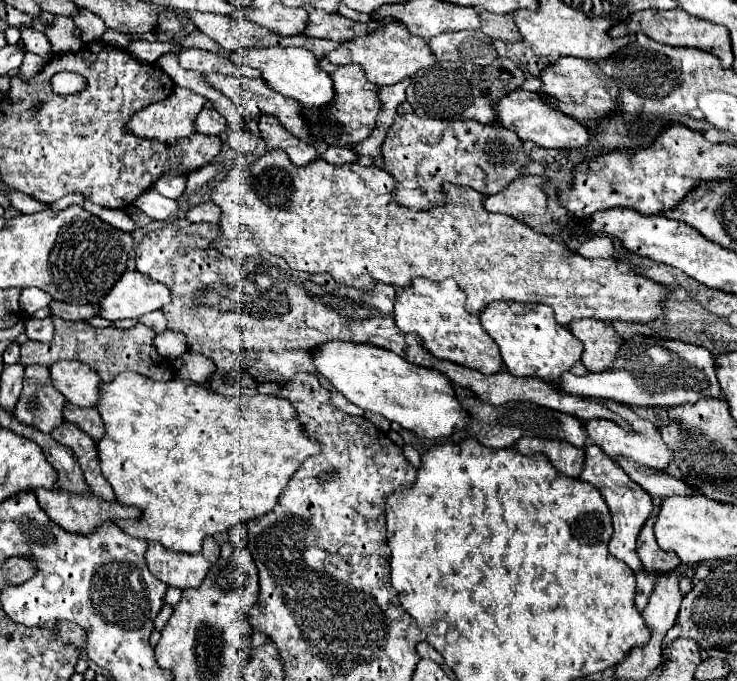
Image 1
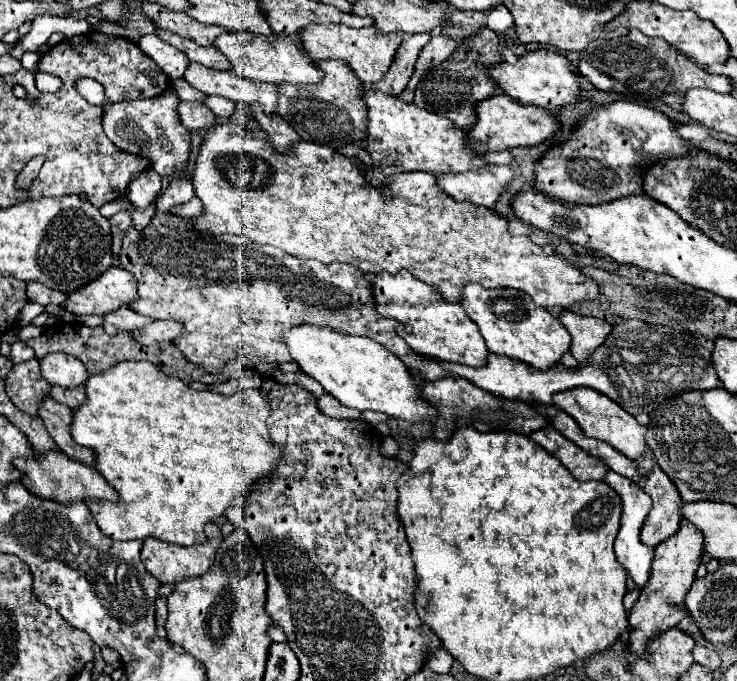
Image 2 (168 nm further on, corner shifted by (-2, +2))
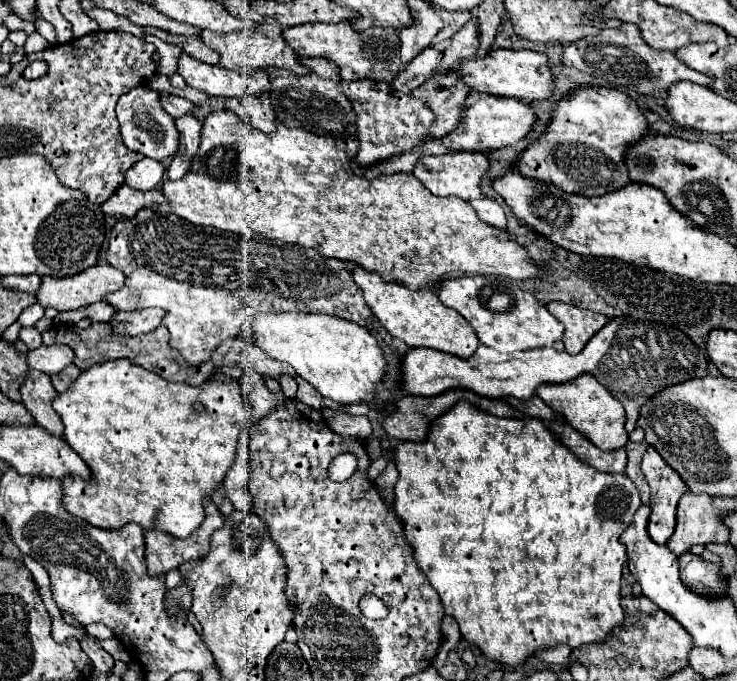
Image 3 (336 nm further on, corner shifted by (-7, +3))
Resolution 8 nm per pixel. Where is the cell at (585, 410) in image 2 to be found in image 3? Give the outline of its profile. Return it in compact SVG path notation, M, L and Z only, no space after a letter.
M583 374L581 378L575 378L573 382L561 382L561 384L541 384L537 388L537 396L557 414L563 416L563 420L579 430L585 438L589 438L597 448L601 450L617 450L629 442L629 436L625 432L625 410L617 398L613 398L605 386L601 386L593 374Z

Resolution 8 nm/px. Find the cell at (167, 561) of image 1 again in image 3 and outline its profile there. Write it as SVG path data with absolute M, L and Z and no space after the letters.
M205 498L203 502L205 506L205 520L203 524L189 536L189 538L173 538L161 530L145 530L145 564L147 564L147 572L151 576L157 576L157 574L167 574L169 570L181 566L183 562L189 562L189 560L197 560L197 558L203 558L207 552L209 552L209 540L211 540L211 534L223 526L223 516L219 512L219 508L211 502L211 498Z

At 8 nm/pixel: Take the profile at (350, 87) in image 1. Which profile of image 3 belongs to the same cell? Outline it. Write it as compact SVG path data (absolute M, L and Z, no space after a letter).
M303 58L301 64L309 66L309 74L299 76L289 74L287 70L267 70L271 82L269 98L277 120L289 128L303 128L319 136L333 136L341 138L343 142L355 140L355 112L351 102L341 94L341 78L337 66L325 58Z

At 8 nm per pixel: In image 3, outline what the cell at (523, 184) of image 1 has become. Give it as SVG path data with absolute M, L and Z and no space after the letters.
M449 152L449 154L441 154L441 156L419 158L413 168L413 176L417 176L423 182L423 186L435 196L457 196L463 200L477 200L477 198L483 198L483 194L479 190L479 182L483 178L483 174L487 172L487 168L489 168L489 160L485 154Z

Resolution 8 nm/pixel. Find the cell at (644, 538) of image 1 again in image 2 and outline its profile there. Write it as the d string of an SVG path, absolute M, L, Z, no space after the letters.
M654 467L646 475L642 489L652 497L654 507L644 521L640 539L644 545L654 549L664 539L670 539L672 533L678 531L680 517L676 513L682 505L682 499L680 499L680 493L676 491L674 483L668 479L668 475L660 467Z

